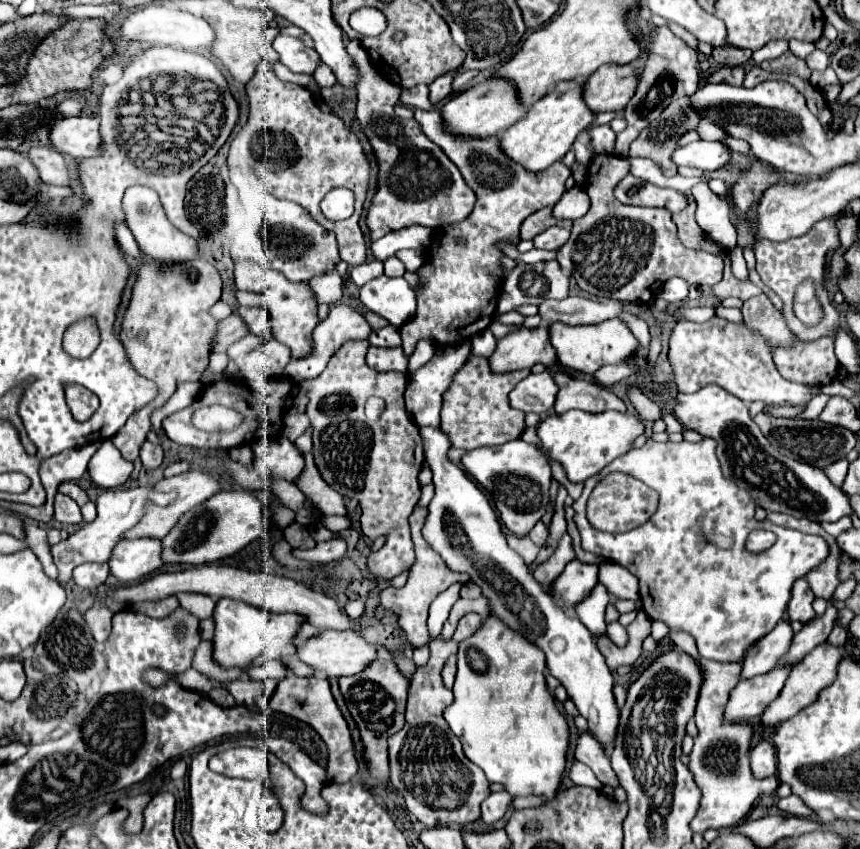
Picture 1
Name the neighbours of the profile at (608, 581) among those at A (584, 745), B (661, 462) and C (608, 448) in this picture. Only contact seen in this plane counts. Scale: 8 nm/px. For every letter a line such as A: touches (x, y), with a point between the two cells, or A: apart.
A: apart
B: touches (629, 572)
C: apart

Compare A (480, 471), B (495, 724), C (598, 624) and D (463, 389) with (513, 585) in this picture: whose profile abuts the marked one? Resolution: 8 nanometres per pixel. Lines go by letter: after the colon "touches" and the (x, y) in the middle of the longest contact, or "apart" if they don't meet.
A: touches (485, 493)
B: touches (522, 637)
C: touches (585, 627)
D: touches (447, 435)

